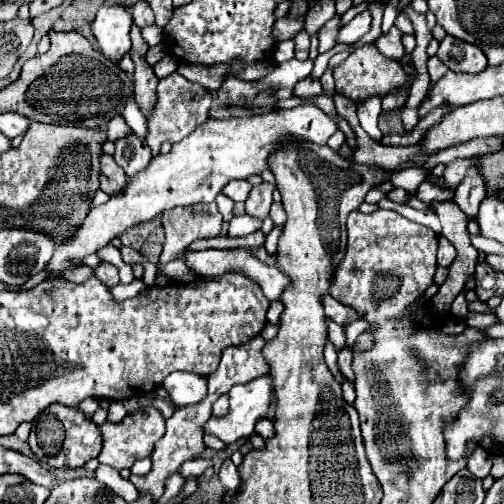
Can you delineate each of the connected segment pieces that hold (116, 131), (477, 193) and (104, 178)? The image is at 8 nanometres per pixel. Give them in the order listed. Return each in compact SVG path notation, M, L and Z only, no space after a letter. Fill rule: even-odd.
M121 115L112 118L107 124L107 139L111 142L133 133L130 127L124 122Z
M469 170L465 180L455 188L455 198L453 202L469 216L475 218L481 200L485 198L485 184L483 178L479 174L479 170Z
M101 156L101 190L109 196L121 194L123 186L127 186L127 176L121 166L113 160L113 156Z

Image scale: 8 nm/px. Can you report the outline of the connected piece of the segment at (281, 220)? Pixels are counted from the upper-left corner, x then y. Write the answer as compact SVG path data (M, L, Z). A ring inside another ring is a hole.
M275 202L270 208L269 215L275 226L285 226L287 214L285 214L285 210L283 210L283 204L277 204L277 202Z

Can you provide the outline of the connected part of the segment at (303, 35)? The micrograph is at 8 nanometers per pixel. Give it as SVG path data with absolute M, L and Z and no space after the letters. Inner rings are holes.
M303 30L293 40L295 40L295 58L297 60L307 60L307 54L309 54L309 34Z

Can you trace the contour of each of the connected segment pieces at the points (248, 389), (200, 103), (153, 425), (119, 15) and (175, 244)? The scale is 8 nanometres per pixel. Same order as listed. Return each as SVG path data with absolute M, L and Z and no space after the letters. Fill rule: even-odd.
M271 374L255 378L255 380L247 382L247 384L233 386L233 390L229 392L229 404L231 406L229 406L229 414L227 416L223 416L223 418L211 416L209 422L205 424L205 432L221 438L225 444L233 444L235 440L249 438L255 432L255 424L259 420L267 418L267 412L275 404L275 390L273 390L273 378L271 378Z
M177 72L159 80L157 102L155 102L155 110L147 116L147 136L145 136L145 142L151 148L153 156L159 154L159 148L165 140L167 142L179 142L187 134L191 134L197 126L207 122L209 108L213 106L213 102L215 102L215 98L211 96L209 90L205 90L199 84L191 84L189 80L185 80Z
M143 408L143 410L131 412L121 422L117 422L117 424L107 422L107 424L101 426L103 450L101 450L101 454L99 454L97 460L101 464L107 464L107 466L117 468L117 470L131 468L133 462L151 456L151 450L155 448L155 442L159 438L163 438L163 430L165 430L165 418L155 408Z
M103 6L97 12L97 18L91 22L91 32L97 40L99 52L105 58L119 62L125 54L129 54L131 24L133 24L131 12L123 6L109 6L109 8Z
M211 202L211 210L167 210L167 214L161 214L161 222L165 228L165 246L159 258L161 264L183 258L185 248L193 240L219 236L223 226L215 202Z

